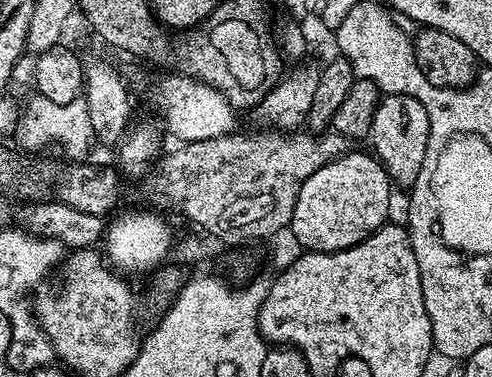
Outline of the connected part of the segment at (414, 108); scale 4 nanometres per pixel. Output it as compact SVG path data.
M383 94L372 112L370 140L370 149L386 168L387 177L396 187L410 188L415 185L425 164L429 144L429 112L425 112L421 101L413 99L412 96Z

